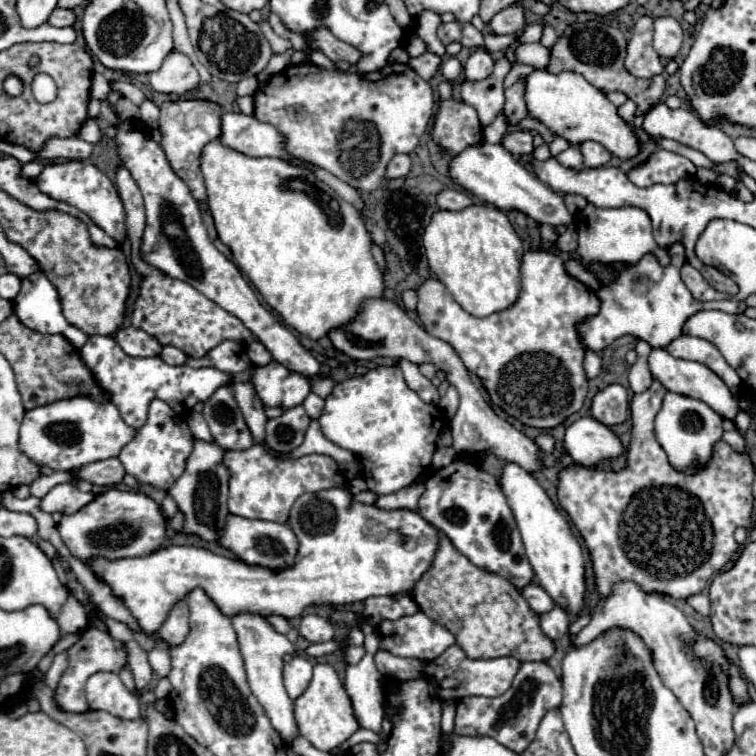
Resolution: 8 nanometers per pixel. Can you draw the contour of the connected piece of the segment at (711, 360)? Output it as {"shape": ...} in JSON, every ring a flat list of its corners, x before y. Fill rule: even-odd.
{"shape":[[680,335,678,339,674,339,668,345,666,351,672,357,678,357,678,359,704,363,708,369,712,369,728,385,728,389,734,395,738,395,738,391,740,391,740,377,738,377,738,373,726,363,726,359,720,355,720,351,710,341,698,339,698,337,690,337,690,335]]}

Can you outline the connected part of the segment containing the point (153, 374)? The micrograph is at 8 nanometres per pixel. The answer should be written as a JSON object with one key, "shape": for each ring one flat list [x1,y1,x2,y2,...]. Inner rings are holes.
{"shape":[[102,335,88,337,86,345,80,349,80,357,94,373,96,383,102,389,110,391,112,403,118,407,122,419,134,429,140,429,144,425,146,409,152,399,166,401,178,415,182,415,184,409,192,409,196,401,206,401,216,391,216,387,226,385,230,381,226,373,212,367,202,367,202,369,194,369,188,365,172,367,164,363,160,357,144,357,144,359,128,357,114,341,114,337,102,337]]}

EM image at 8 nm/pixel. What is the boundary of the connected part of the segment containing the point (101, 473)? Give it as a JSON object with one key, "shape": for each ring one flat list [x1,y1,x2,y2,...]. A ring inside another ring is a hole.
{"shape":[[118,457,72,469,72,477,76,481,88,481,98,487,116,487,118,483,122,483,124,475,124,465,118,461]]}

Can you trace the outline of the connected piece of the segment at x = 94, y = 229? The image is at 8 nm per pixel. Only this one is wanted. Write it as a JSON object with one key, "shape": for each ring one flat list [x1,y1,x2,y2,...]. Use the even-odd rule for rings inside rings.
{"shape":[[84,219,86,223,88,223,88,229,90,229,90,237,92,237,92,241,94,241,94,245,104,245,104,247,120,247,120,243,116,243,110,235,106,235,96,223,92,223,90,219]]}

